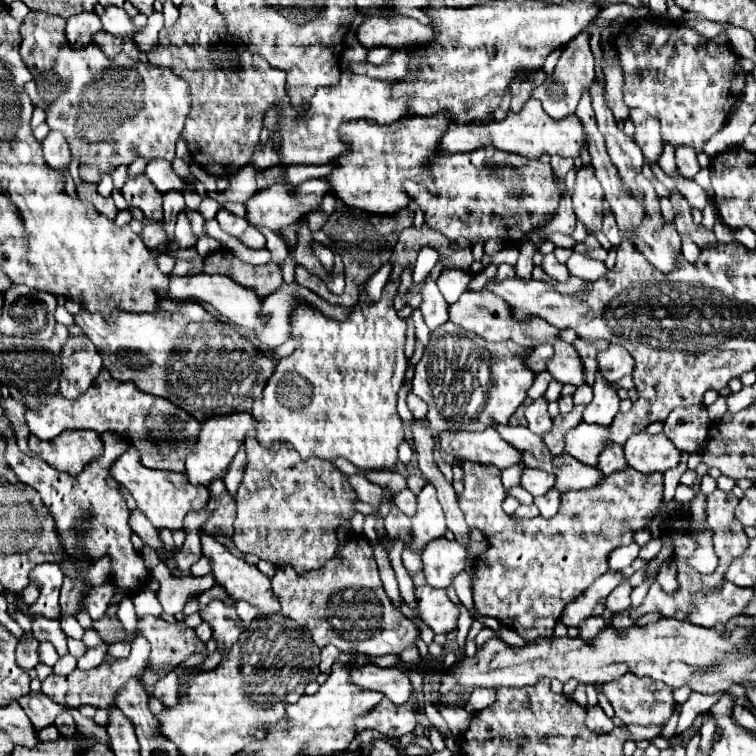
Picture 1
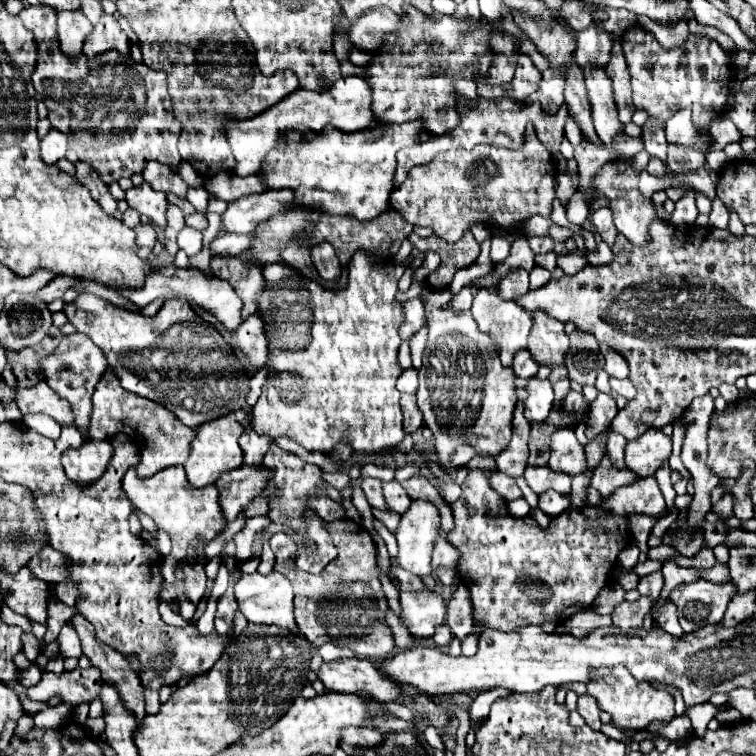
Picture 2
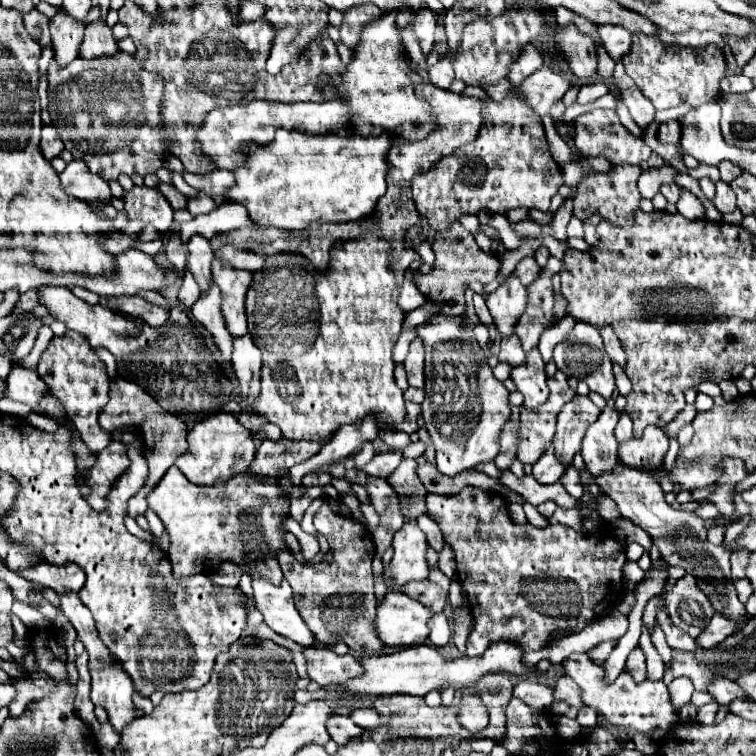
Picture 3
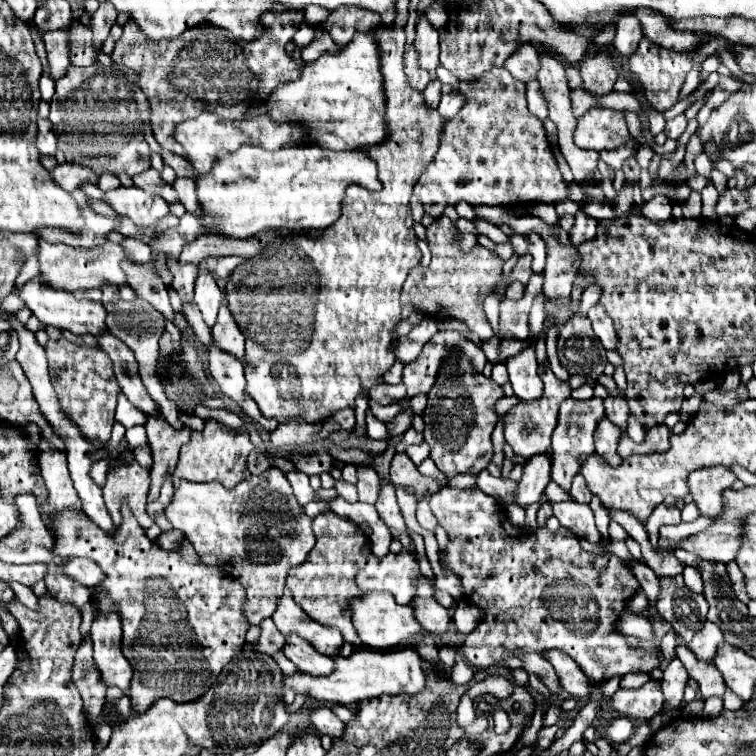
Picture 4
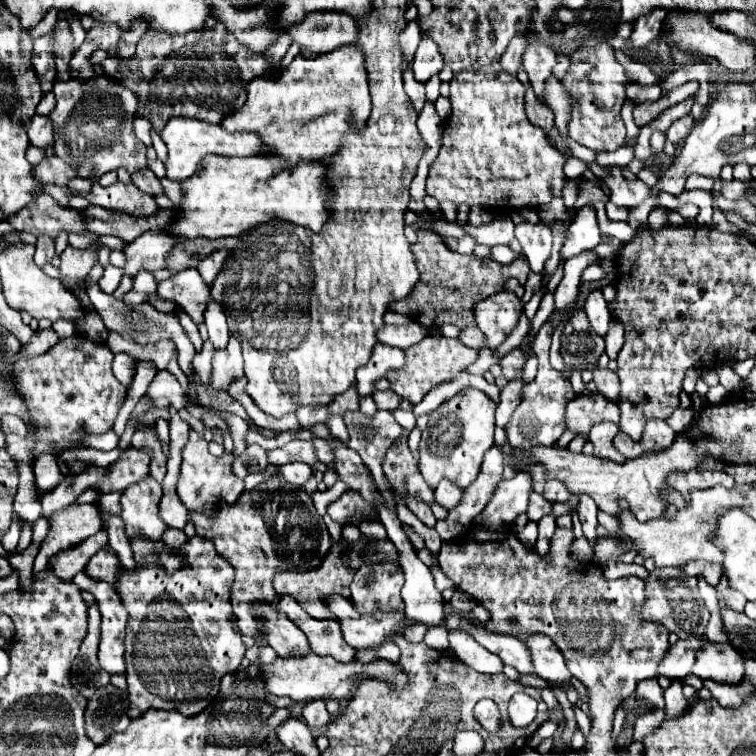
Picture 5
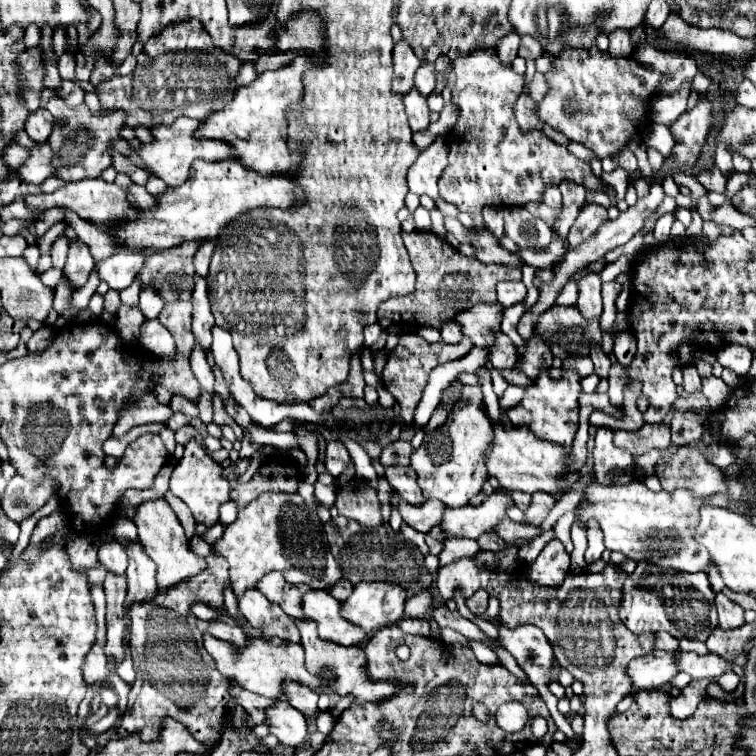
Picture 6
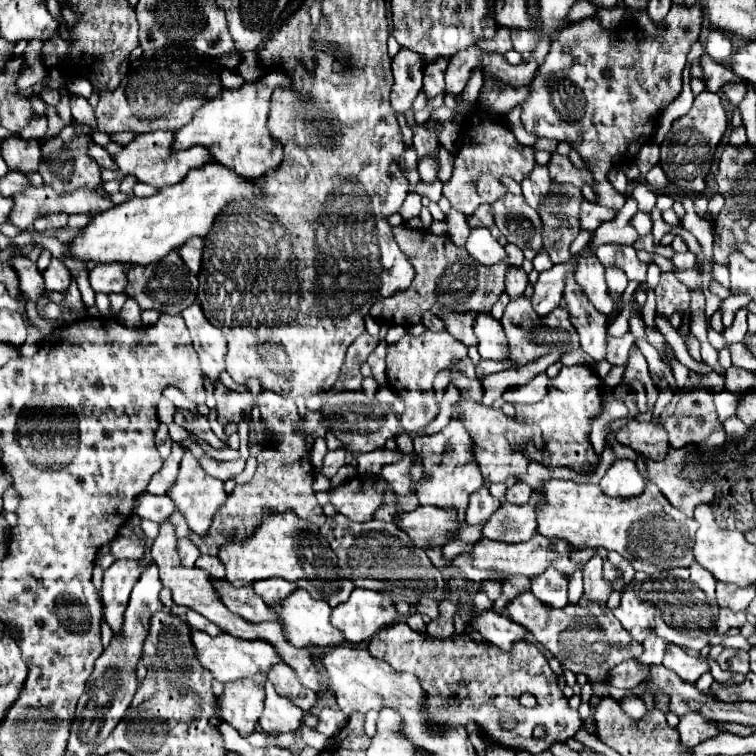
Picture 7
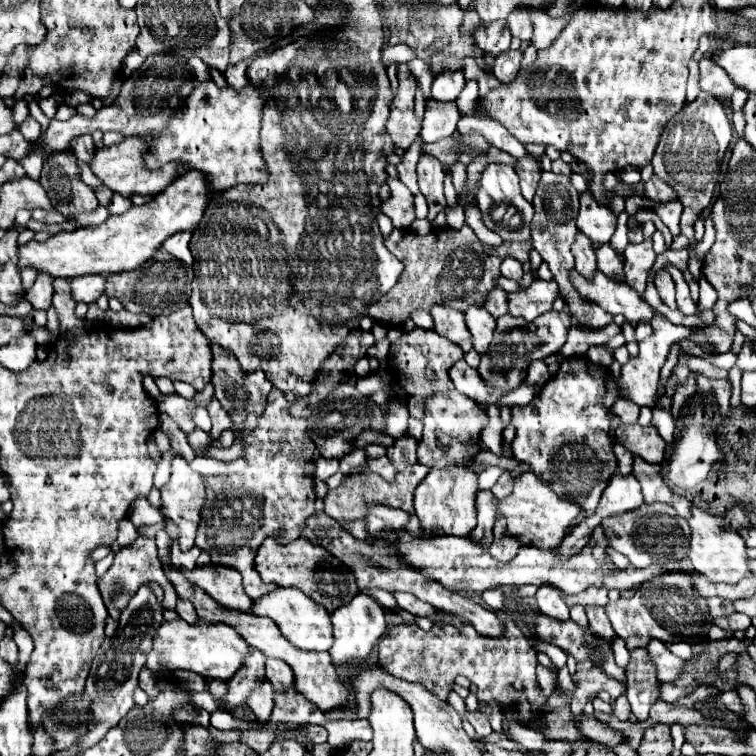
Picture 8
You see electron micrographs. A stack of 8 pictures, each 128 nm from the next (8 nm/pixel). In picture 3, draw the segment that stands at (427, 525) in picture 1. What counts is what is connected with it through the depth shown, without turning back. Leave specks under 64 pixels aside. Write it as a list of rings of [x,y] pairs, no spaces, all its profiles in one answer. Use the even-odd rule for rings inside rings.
[[[408,518],[404,526],[396,532],[392,540],[394,556],[390,564],[384,568],[384,576],[396,578],[398,590],[402,592],[402,584],[408,580],[424,580],[430,574],[430,566],[426,560],[428,540],[426,534],[418,528],[416,518]]]

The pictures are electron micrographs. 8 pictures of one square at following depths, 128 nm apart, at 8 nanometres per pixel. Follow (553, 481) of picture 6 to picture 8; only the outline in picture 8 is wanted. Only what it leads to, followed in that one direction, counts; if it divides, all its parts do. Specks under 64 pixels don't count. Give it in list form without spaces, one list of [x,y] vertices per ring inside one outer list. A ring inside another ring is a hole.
[[[448,390],[440,394],[432,394],[426,402],[426,414],[424,414],[424,434],[418,444],[418,460],[426,464],[428,468],[442,470],[444,478],[454,478],[460,468],[476,470],[484,468],[484,462],[478,462],[478,454],[482,448],[482,430],[486,428],[486,410],[480,408],[478,402],[468,398],[466,394],[460,394],[458,390]]]

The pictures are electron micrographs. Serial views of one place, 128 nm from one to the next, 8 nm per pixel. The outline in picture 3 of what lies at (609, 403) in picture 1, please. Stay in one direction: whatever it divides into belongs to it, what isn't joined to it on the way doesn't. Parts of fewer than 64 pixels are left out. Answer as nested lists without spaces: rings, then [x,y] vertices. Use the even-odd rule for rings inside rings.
[[[606,406],[582,440],[582,458],[592,476],[610,472],[618,460],[618,442],[614,438],[614,426],[618,418],[620,412],[612,406]]]

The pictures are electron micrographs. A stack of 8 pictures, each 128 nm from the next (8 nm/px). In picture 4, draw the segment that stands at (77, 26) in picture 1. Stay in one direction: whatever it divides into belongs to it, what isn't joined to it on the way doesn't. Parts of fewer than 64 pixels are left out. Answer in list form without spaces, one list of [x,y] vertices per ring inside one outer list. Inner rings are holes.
[[[58,28],[44,34],[44,44],[54,80],[62,78],[70,66],[70,28]]]

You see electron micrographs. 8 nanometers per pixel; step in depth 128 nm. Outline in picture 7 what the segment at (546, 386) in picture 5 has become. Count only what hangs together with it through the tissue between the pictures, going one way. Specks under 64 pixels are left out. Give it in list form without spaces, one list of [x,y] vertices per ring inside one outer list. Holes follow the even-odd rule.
[[[564,366],[560,374],[549,385],[549,393],[542,399],[539,405],[539,418],[535,422],[541,428],[544,440],[546,440],[546,454],[536,452],[532,460],[548,464],[548,466],[574,466],[578,472],[588,472],[598,464],[598,456],[592,450],[592,444],[588,440],[590,424],[588,420],[600,412],[600,396],[596,396],[596,402],[590,402],[590,386],[596,388],[596,394],[600,392],[600,380],[596,372],[588,366]]]

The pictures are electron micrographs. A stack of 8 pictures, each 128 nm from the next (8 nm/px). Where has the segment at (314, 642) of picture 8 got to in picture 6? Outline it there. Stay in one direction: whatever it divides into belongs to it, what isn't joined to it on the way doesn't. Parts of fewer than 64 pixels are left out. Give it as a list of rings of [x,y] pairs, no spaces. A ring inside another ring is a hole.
[[[312,590],[304,596],[304,618],[318,624],[318,634],[324,640],[332,640],[342,646],[362,646],[370,636],[364,632],[364,628],[342,618],[340,610],[342,602],[324,590]]]

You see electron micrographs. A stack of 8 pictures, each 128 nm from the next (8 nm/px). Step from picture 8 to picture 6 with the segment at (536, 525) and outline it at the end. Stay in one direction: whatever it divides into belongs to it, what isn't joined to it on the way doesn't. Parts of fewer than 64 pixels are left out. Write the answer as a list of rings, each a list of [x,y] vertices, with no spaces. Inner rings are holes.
[[[632,480],[630,484],[612,484],[602,486],[598,482],[590,484],[584,490],[584,498],[590,502],[578,522],[586,526],[590,518],[596,518],[602,532],[604,544],[608,550],[622,552],[626,558],[636,562],[654,562],[660,568],[674,568],[682,572],[700,572],[710,564],[710,554],[704,546],[694,540],[694,530],[698,524],[698,512],[704,504],[730,508],[734,502],[728,494],[714,494],[710,498],[694,498],[690,490],[676,492],[652,492],[642,482]]]

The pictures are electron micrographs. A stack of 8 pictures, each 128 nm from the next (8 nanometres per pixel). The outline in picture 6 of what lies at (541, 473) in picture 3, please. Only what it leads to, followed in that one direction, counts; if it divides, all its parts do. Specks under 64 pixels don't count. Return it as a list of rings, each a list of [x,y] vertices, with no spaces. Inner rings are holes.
[[[492,492],[478,508],[446,508],[440,520],[440,528],[446,538],[466,536],[476,540],[484,532],[496,532],[496,526],[506,516],[510,506],[514,506],[510,492]]]

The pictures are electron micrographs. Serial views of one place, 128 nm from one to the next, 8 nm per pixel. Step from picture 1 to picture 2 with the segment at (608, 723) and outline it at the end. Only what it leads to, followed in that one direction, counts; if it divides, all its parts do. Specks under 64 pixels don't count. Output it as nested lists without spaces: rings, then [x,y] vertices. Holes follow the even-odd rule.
[[[584,694],[584,696],[578,696],[578,712],[580,716],[586,720],[586,724],[592,728],[592,730],[600,730],[600,704],[596,702],[596,698],[592,698],[590,694]]]

